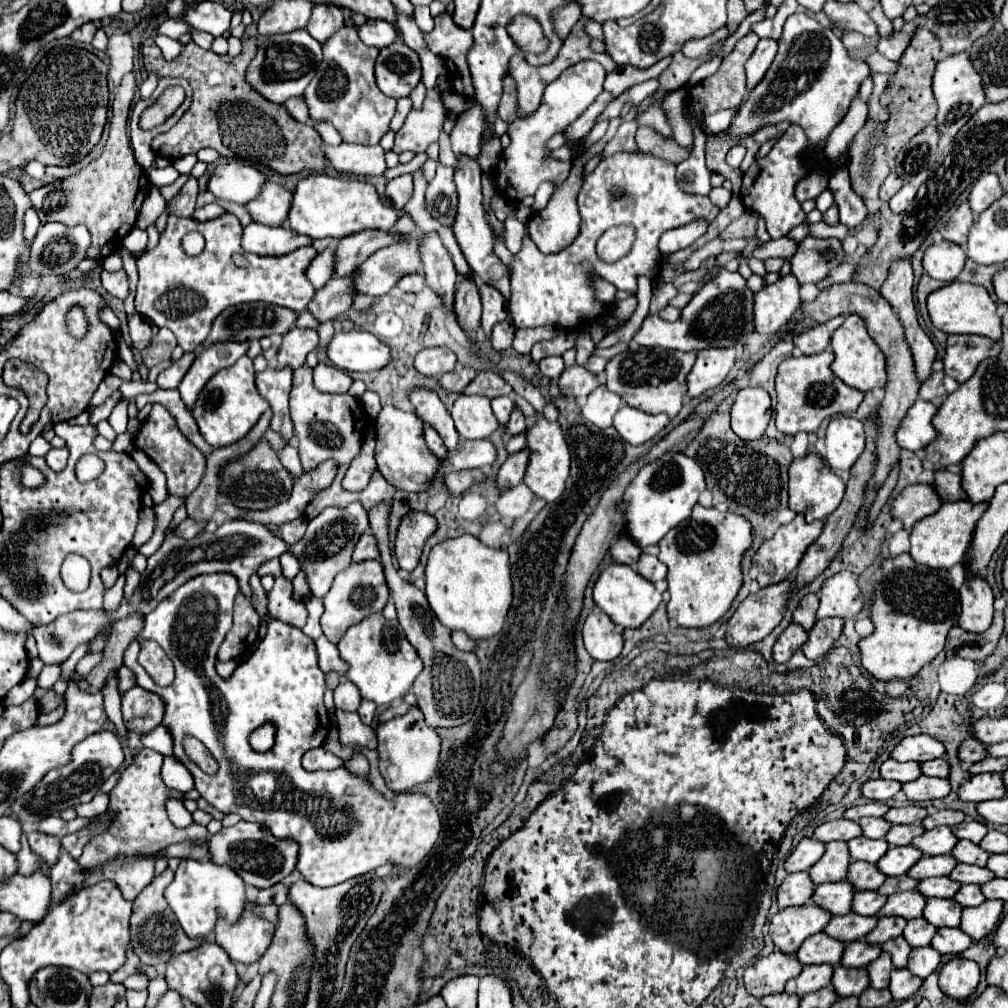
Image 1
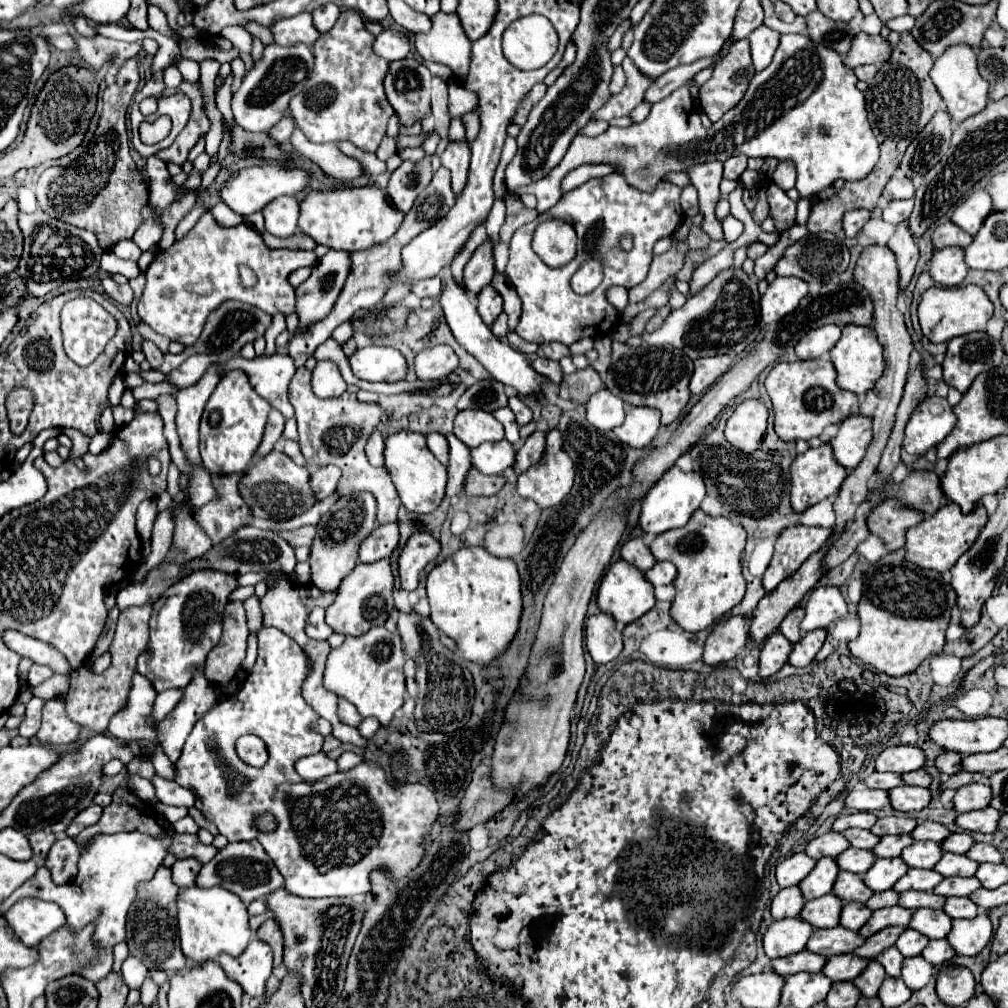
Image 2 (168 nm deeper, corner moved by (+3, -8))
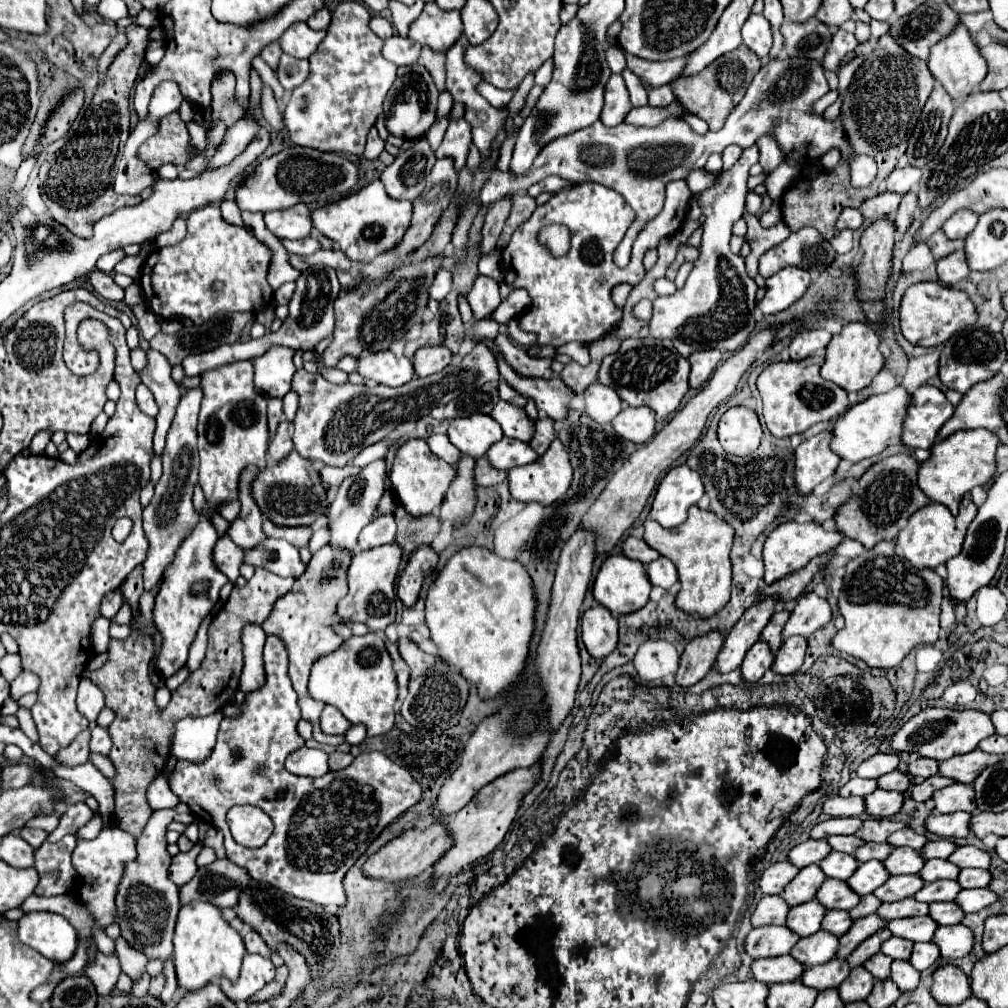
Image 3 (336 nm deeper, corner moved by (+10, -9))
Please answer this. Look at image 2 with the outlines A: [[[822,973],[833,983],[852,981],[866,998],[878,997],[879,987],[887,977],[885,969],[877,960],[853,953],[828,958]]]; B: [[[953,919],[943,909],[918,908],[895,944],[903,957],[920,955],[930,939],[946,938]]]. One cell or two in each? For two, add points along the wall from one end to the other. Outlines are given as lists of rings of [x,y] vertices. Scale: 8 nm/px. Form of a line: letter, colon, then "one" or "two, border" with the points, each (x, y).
A: two, border (870, 959), (864, 970), (851, 980)
B: two, border (908, 927), (920, 932), (929, 939)

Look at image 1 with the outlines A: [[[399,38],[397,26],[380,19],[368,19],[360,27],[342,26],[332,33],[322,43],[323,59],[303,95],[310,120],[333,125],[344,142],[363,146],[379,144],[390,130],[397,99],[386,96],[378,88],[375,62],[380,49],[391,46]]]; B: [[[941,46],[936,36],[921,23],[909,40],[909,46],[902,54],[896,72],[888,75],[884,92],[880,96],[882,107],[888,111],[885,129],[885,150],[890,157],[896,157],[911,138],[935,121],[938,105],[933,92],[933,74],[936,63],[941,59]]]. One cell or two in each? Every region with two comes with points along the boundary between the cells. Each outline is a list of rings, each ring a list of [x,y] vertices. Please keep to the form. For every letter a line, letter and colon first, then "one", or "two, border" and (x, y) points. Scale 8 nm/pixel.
A: two, border (358, 27), (359, 37), (367, 45), (372, 45), (379, 49)
B: one

